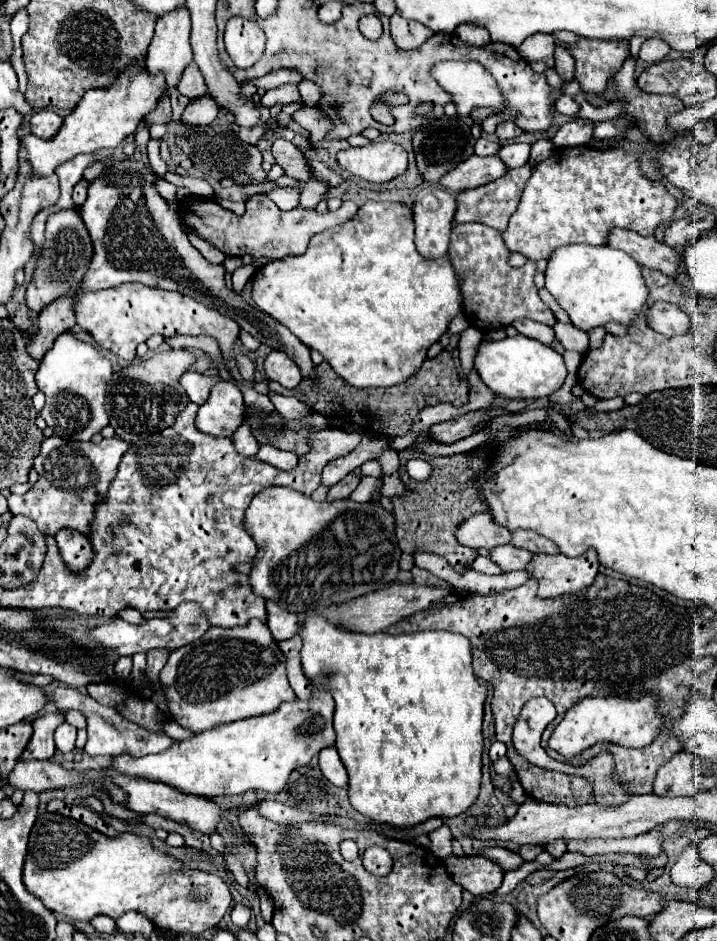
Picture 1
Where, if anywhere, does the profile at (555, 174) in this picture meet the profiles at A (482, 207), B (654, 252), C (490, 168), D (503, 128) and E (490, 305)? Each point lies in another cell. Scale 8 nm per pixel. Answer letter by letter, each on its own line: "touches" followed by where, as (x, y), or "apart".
A: touches (518, 200)
B: touches (629, 230)
C: apart
D: apart
E: touches (504, 242)

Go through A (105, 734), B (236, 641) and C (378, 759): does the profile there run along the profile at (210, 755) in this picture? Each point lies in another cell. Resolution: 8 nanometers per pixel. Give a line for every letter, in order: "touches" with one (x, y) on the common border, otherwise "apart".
A: touches (144, 754)
B: touches (246, 718)
C: touches (333, 711)

